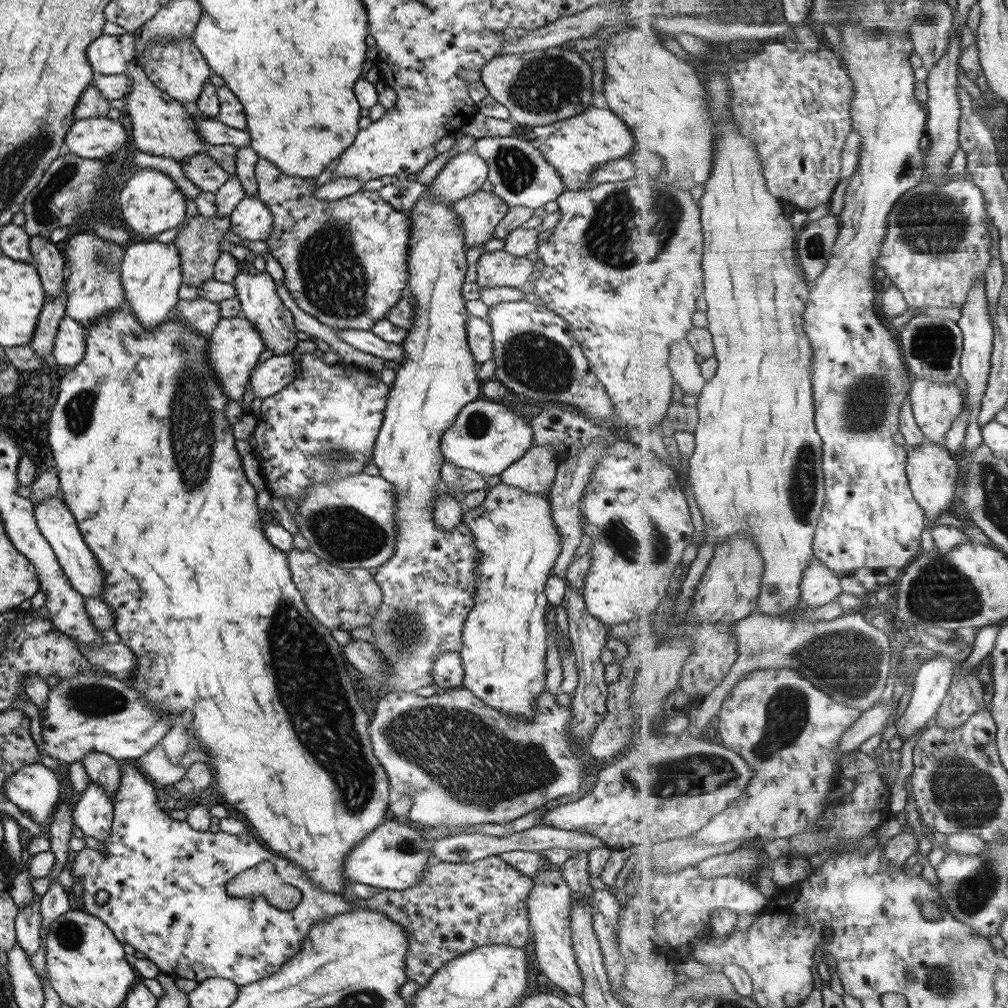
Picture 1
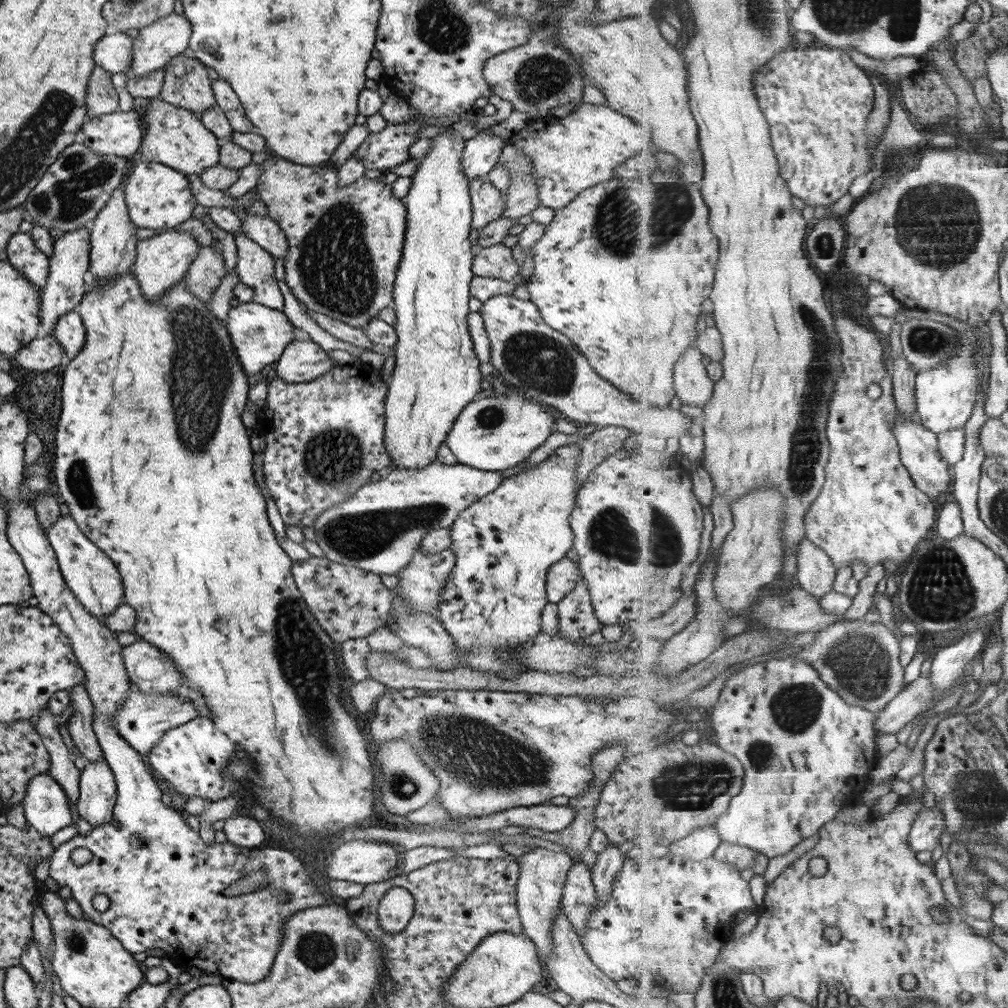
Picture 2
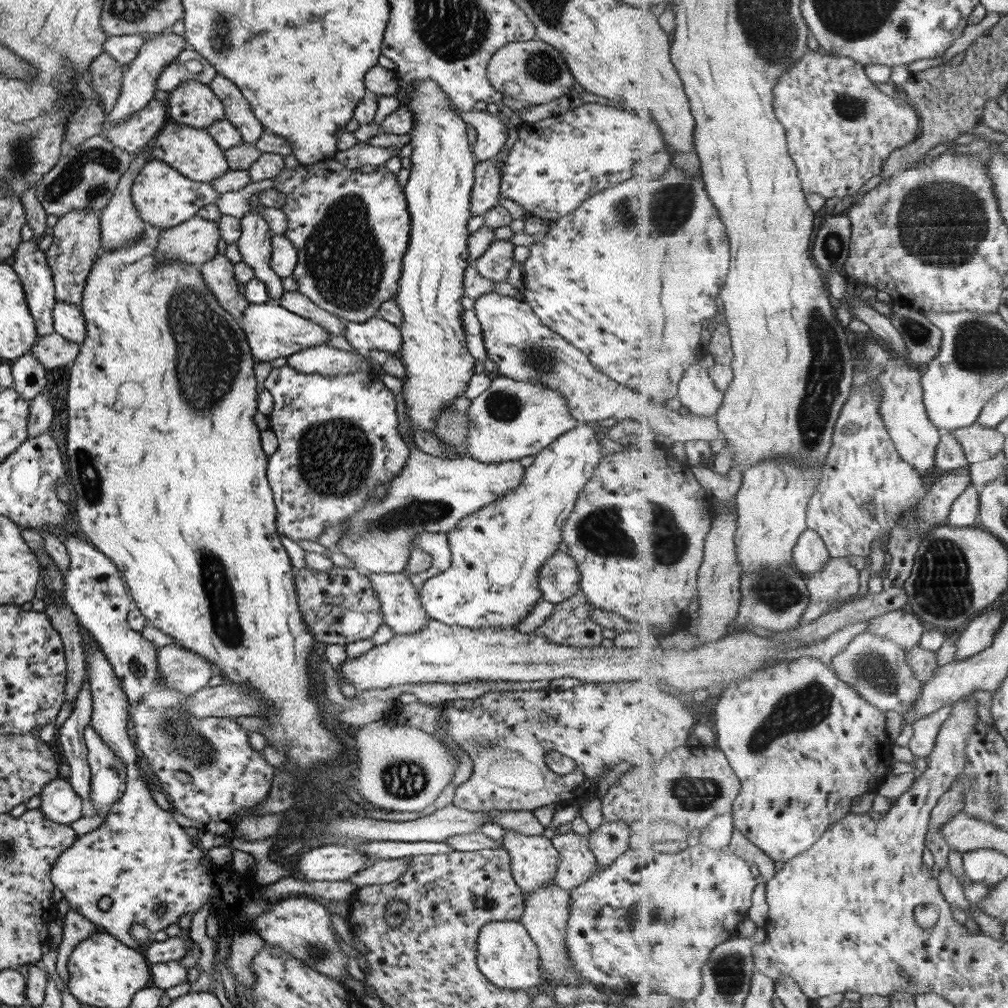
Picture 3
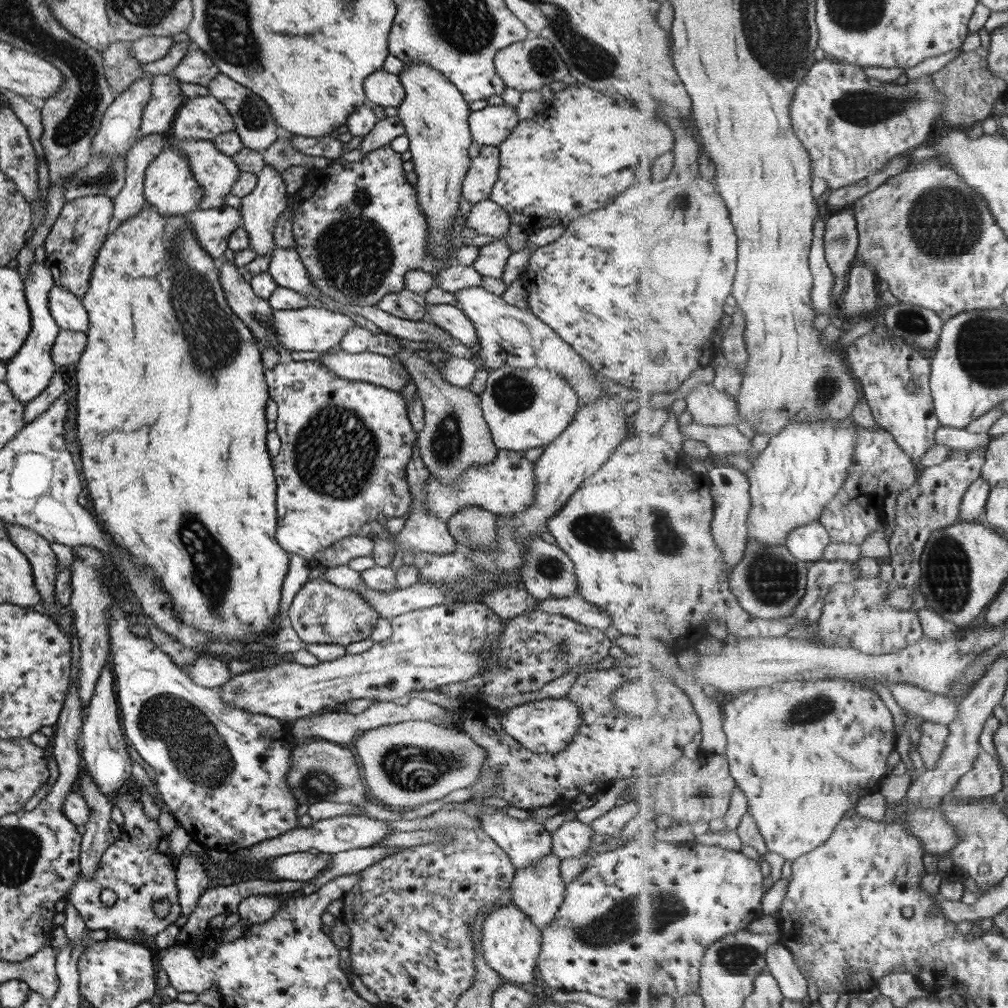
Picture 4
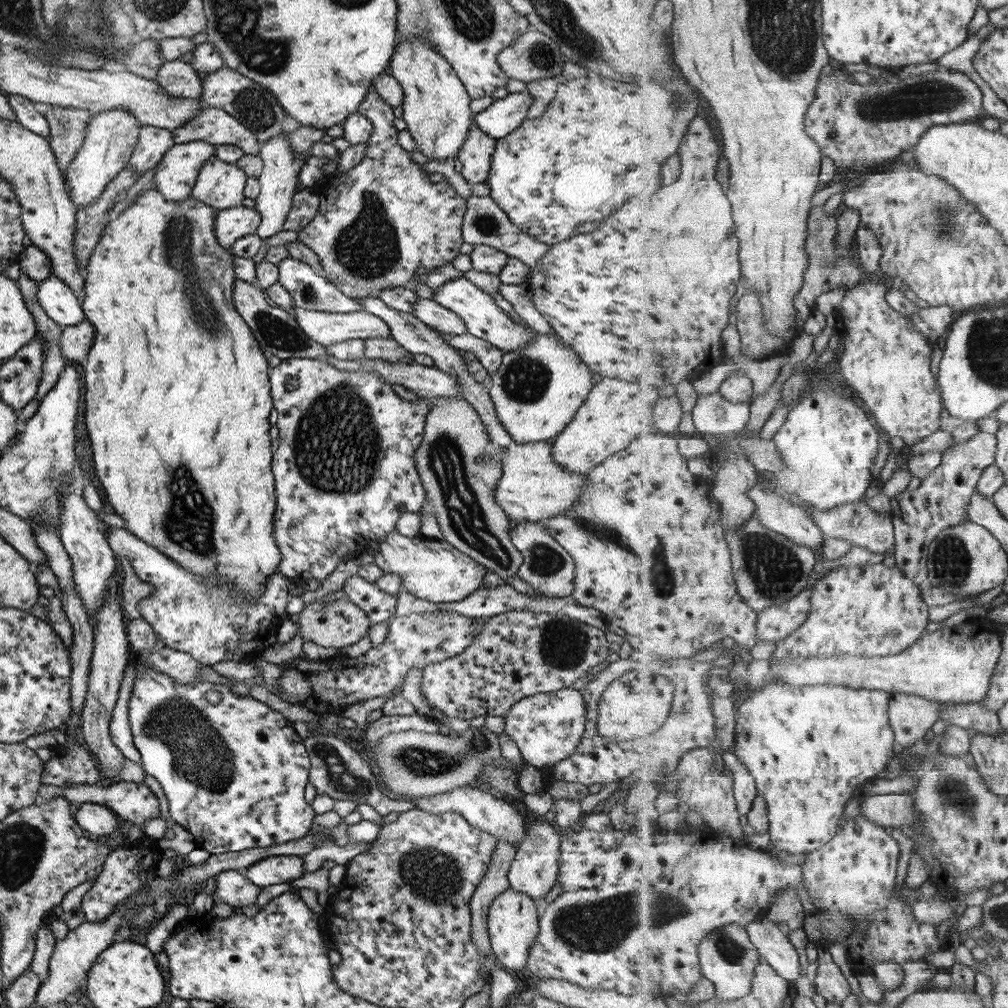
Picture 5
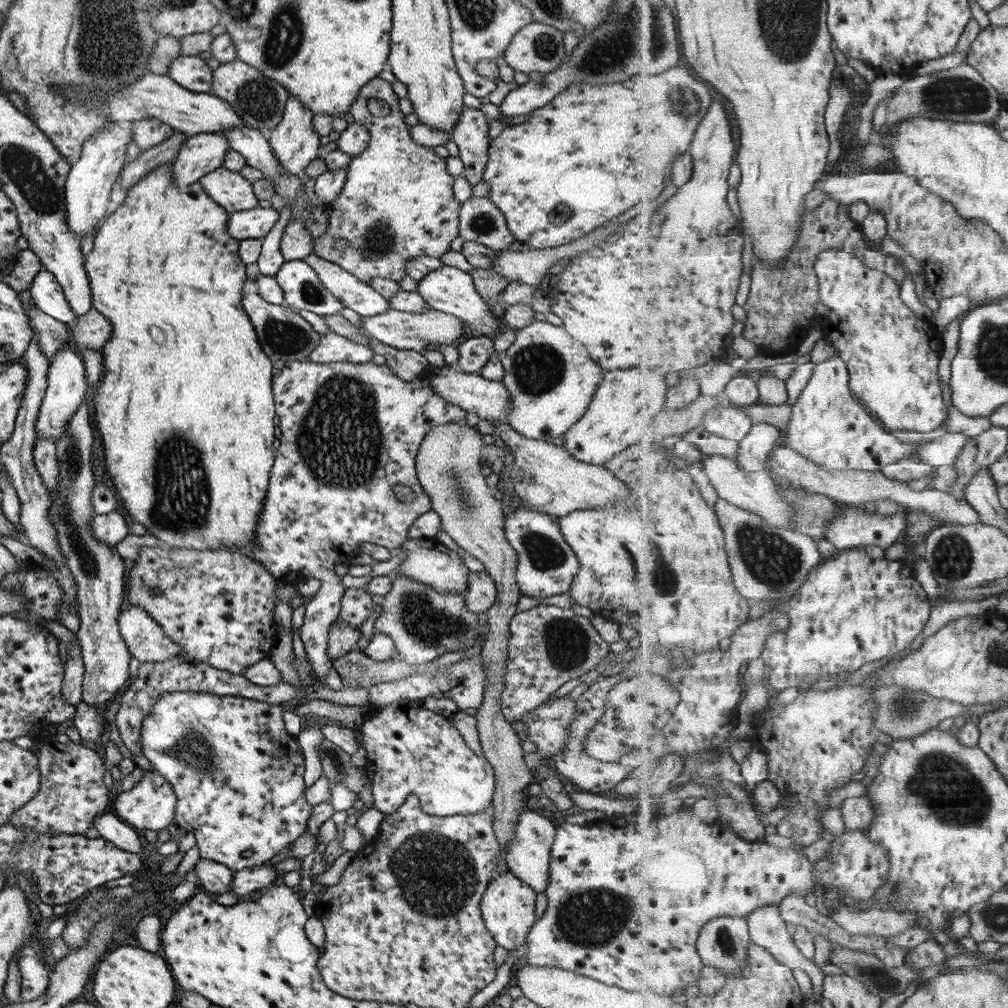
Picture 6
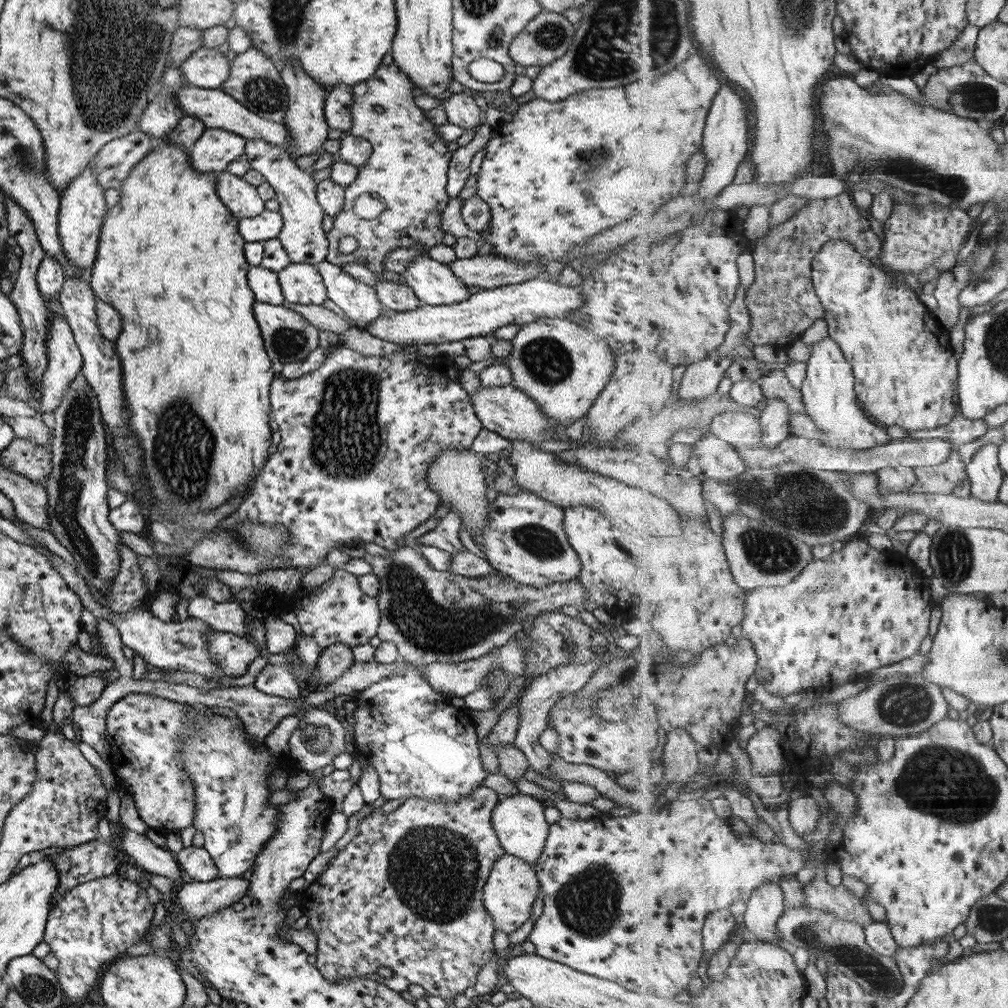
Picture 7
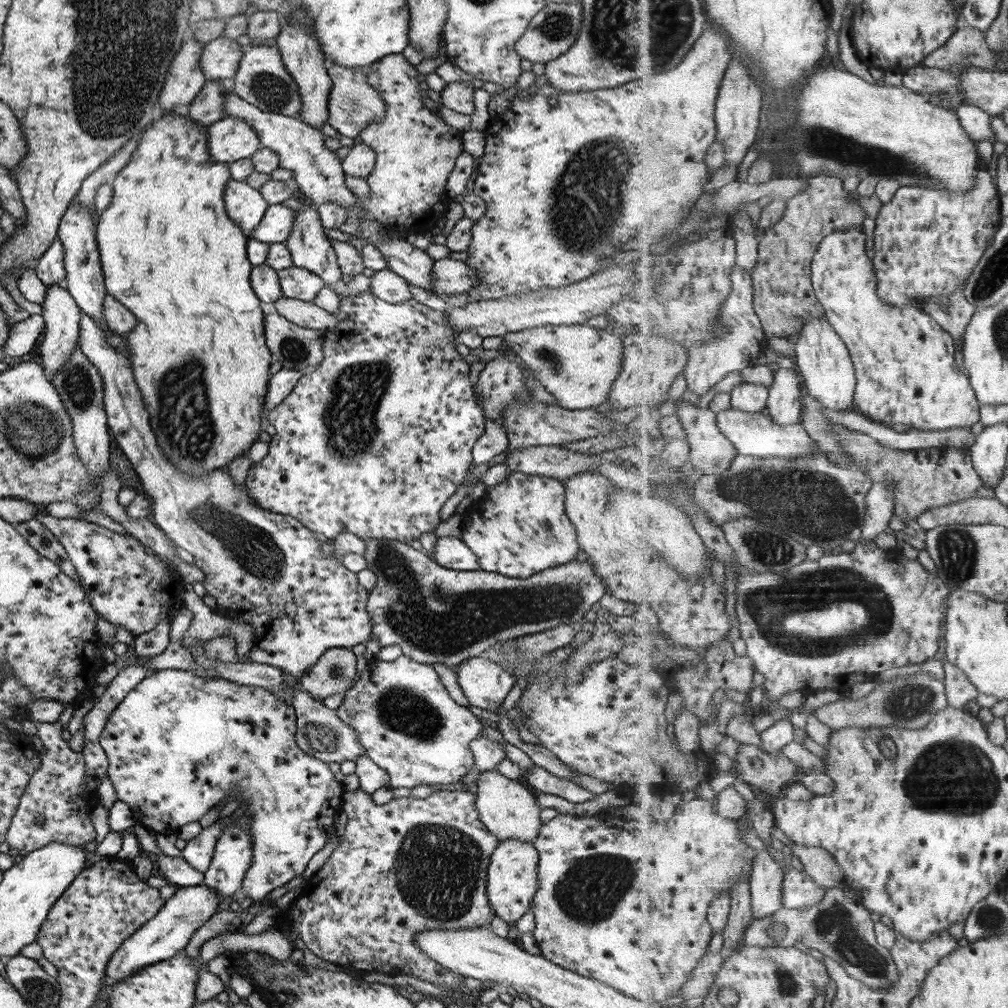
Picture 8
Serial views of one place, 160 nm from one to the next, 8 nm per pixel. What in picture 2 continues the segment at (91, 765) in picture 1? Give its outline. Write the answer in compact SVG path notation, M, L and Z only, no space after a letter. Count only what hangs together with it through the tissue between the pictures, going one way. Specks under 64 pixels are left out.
M81 683L69 687L66 691L68 693L68 704L70 704L70 710L72 710L66 724L70 739L87 762L95 762L103 756L92 731L94 713L88 694Z

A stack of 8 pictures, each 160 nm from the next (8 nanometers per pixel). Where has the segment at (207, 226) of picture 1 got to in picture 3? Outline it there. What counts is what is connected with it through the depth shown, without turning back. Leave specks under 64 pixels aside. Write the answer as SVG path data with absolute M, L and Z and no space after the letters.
M216 253L211 260L199 265L199 268L204 283L221 308L237 318L250 302L244 297L242 287L234 279L232 265L224 254Z

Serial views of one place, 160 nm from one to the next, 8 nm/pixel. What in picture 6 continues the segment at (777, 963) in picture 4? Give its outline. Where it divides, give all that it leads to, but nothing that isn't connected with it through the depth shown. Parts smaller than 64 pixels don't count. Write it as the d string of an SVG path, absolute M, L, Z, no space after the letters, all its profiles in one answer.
M763 906L763 908L757 908L749 917L746 918L748 921L748 929L750 930L750 938L756 945L766 948L769 952L772 952L779 961L784 965L795 969L803 969L808 972L811 982L813 982L813 994L809 997L803 997L802 1002L813 1003L818 1000L819 996L822 996L822 986L825 981L825 974L823 970L819 968L819 965L815 964L813 960L805 958L801 954L801 950L797 948L797 944L793 942L792 927L783 920L781 917L780 906Z

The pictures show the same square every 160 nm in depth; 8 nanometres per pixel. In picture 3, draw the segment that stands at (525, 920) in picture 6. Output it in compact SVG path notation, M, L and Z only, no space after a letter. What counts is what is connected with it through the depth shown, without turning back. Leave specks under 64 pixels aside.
M499 920L483 925L476 938L476 965L485 980L499 990L525 990L537 987L539 979L538 950L518 921Z

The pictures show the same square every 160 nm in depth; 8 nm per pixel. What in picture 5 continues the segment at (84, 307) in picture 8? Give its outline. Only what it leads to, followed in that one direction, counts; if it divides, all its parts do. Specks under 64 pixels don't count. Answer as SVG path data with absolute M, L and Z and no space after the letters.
M122 108L100 112L90 116L84 139L73 160L67 165L66 186L68 197L75 206L90 206L106 184L125 166L137 142L141 124Z

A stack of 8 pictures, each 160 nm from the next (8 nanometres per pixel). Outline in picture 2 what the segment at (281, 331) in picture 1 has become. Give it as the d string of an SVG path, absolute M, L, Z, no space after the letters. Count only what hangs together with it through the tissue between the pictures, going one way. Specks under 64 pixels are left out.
M241 232L235 234L234 245L238 282L253 288L254 293L251 301L281 311L283 297L279 293L277 280L273 275L272 256Z

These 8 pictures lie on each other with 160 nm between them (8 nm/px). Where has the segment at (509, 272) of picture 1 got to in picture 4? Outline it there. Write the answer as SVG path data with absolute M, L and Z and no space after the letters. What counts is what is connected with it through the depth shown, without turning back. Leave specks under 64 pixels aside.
M491 241L479 248L479 254L470 264L481 276L500 278L511 250L504 241Z

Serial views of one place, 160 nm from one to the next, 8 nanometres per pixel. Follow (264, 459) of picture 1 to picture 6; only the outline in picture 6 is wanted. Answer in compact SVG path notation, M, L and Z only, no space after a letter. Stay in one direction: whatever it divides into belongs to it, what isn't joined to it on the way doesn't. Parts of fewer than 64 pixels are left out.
M287 362L277 374L272 374L272 396L281 437L275 445L263 508L255 523L256 545L247 557L258 562L277 580L283 576L289 576L291 580L307 577L320 580L320 587L305 605L298 635L316 680L324 682L329 690L337 691L342 688L342 680L327 658L326 643L329 627L339 614L340 598L345 590L341 578L333 572L339 544L345 540L373 542L390 551L402 546L411 524L430 510L429 498L420 487L415 472L415 456L421 440L437 425L455 423L467 427L466 412L431 392L426 370L411 382L401 382L387 365L371 362Z

